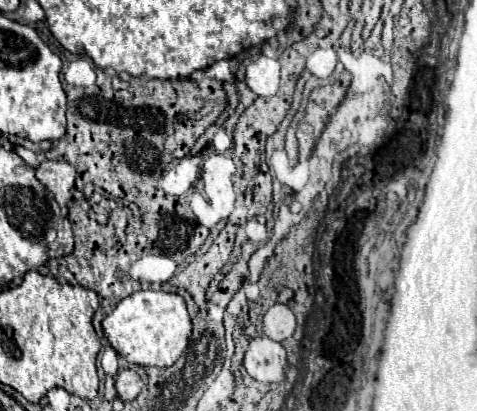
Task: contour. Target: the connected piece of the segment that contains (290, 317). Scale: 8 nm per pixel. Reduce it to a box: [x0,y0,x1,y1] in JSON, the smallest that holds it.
[264,305,296,341]

